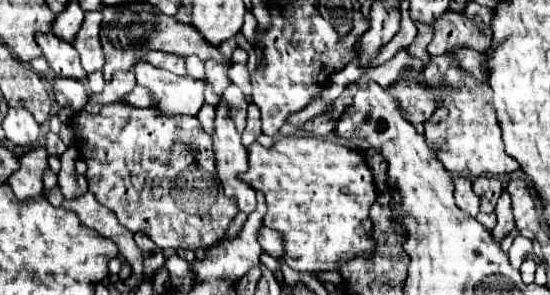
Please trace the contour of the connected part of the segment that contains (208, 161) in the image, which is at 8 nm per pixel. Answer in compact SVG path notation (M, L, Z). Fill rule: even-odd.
M117 101L105 105L97 115L79 111L71 121L71 127L75 133L75 147L87 163L85 177L89 179L89 191L99 199L99 203L111 209L119 223L123 223L131 233L143 231L161 249L183 247L193 251L199 247L211 247L225 237L229 223L239 209L237 203L225 197L219 187L219 177L215 175L215 153L211 151L211 135L201 129L201 123L195 117L165 117L151 107L137 109Z

